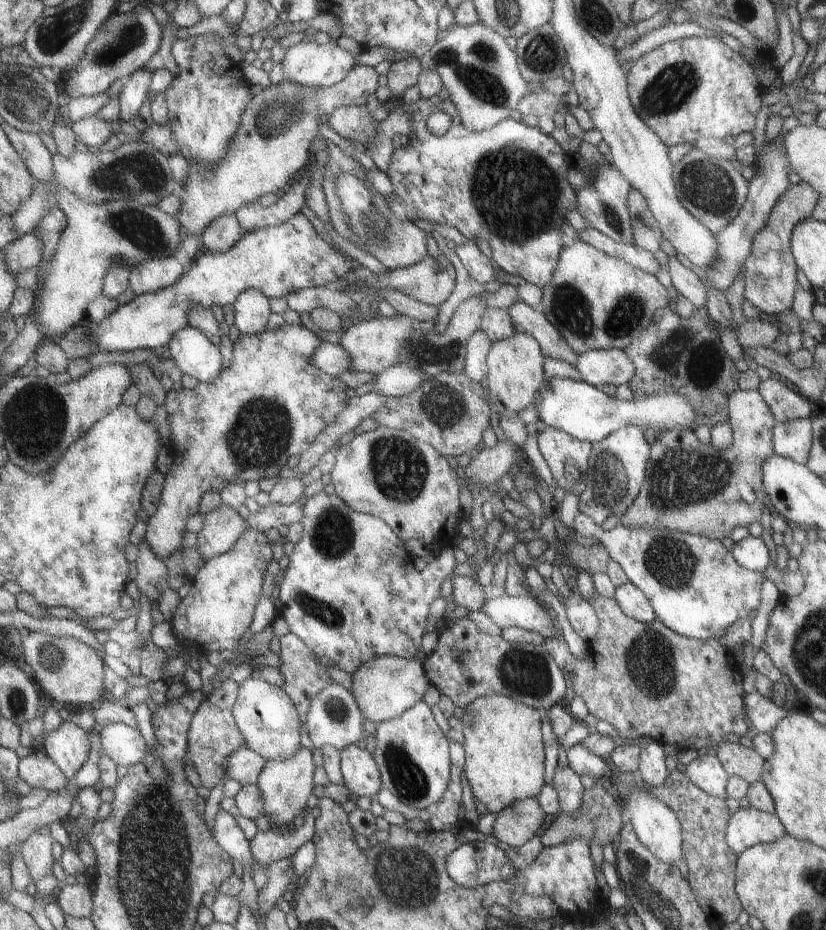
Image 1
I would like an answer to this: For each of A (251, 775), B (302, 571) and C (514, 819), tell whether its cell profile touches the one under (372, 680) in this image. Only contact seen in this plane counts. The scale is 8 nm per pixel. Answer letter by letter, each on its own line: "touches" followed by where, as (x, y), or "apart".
A: apart
B: touches (381, 655)
C: apart

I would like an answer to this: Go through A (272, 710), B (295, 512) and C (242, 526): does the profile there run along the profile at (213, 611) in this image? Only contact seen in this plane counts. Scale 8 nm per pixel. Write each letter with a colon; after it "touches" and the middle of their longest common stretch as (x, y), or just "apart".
A: apart
B: touches (255, 528)
C: touches (231, 547)

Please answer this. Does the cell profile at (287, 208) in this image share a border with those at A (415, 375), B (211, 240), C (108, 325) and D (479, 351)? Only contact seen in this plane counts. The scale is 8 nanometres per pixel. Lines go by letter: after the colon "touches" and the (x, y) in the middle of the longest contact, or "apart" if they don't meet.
A: apart
B: touches (239, 224)
C: touches (270, 225)
D: apart

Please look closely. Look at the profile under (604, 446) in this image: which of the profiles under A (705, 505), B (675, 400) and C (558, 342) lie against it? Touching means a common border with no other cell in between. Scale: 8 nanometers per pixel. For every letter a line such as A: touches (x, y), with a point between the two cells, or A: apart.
A: touches (640, 483)
B: touches (616, 429)
C: apart

